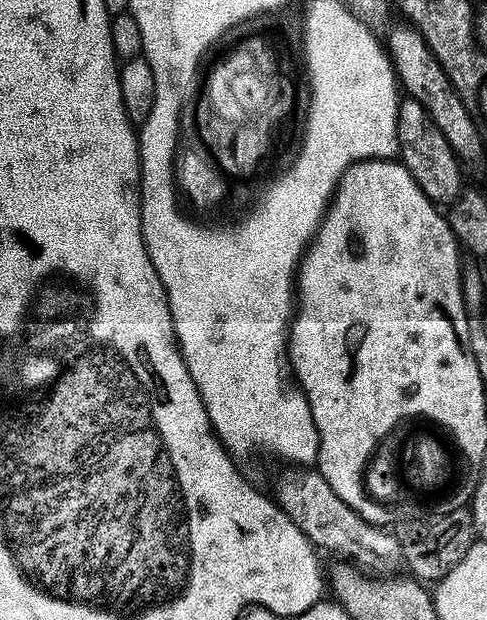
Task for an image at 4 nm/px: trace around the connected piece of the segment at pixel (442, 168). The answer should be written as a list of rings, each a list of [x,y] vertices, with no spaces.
[[[406,96],[397,107],[397,151],[401,164],[430,201],[452,203],[456,200],[463,188],[462,162],[451,151],[451,143],[447,143],[443,131],[439,131],[431,115],[427,115],[423,103],[411,96]]]

